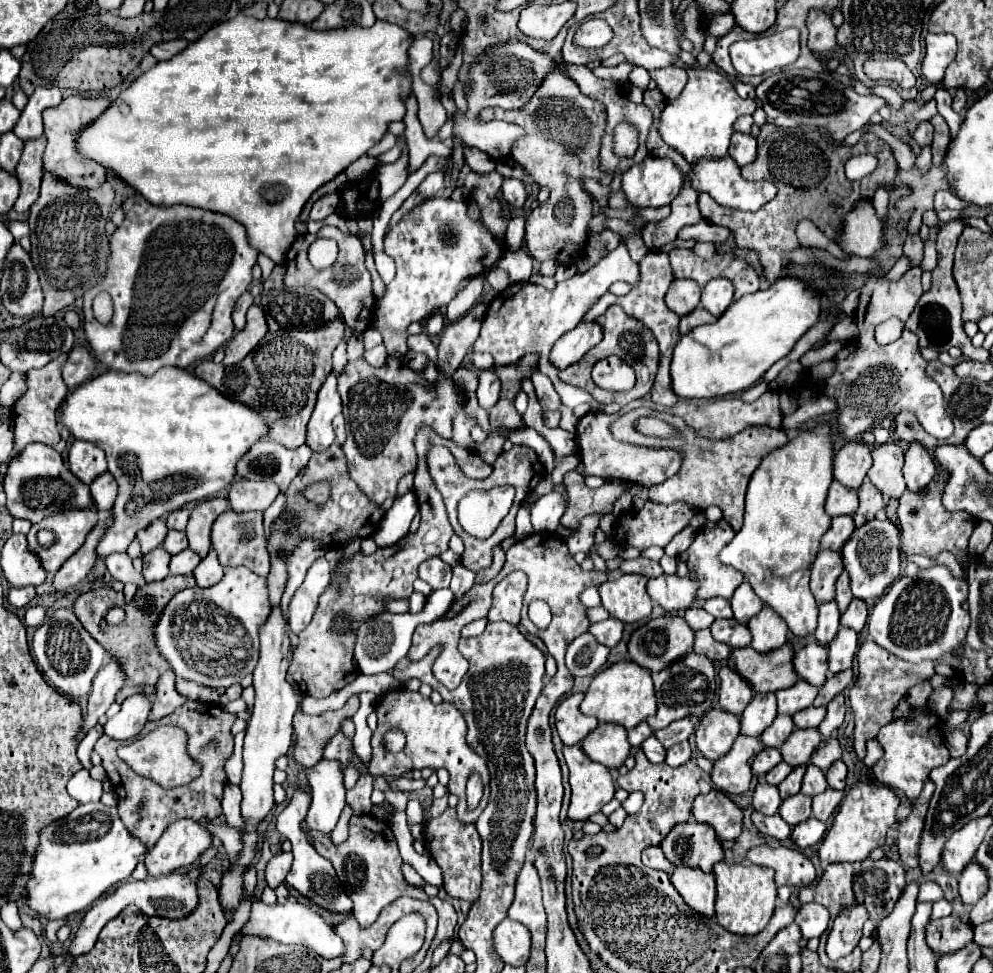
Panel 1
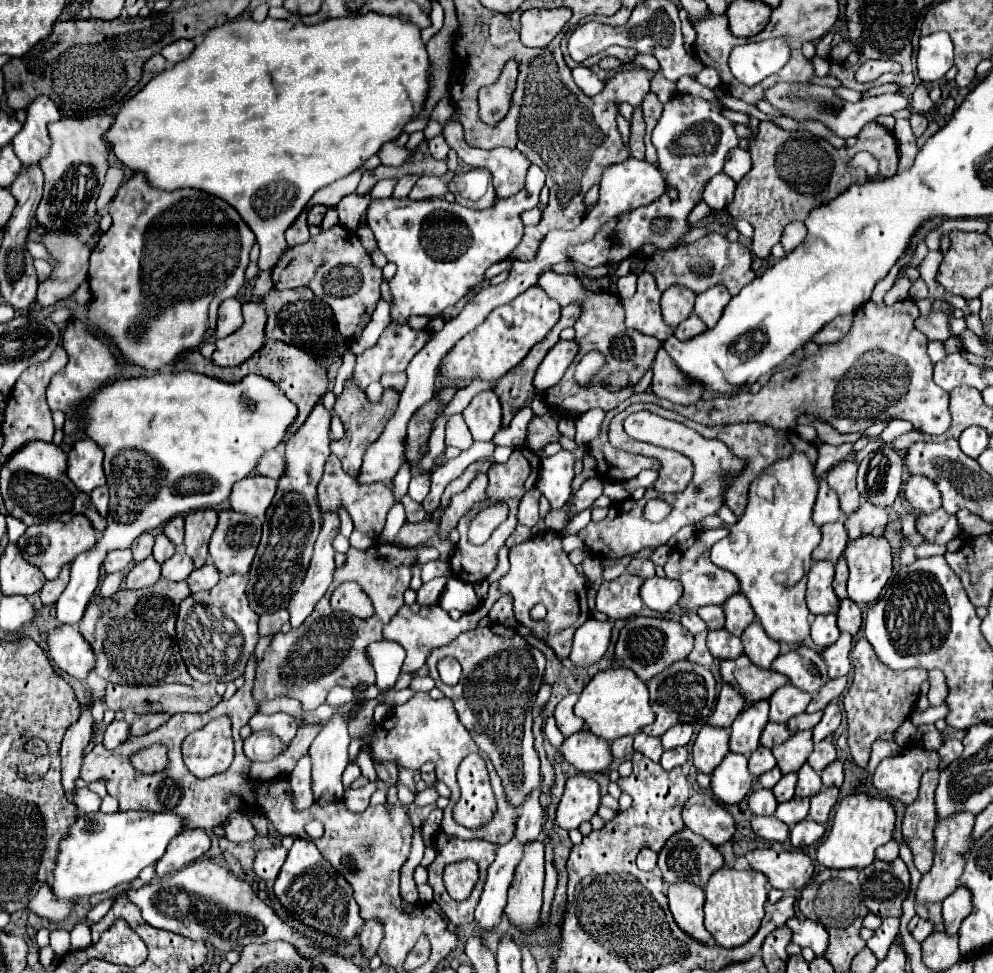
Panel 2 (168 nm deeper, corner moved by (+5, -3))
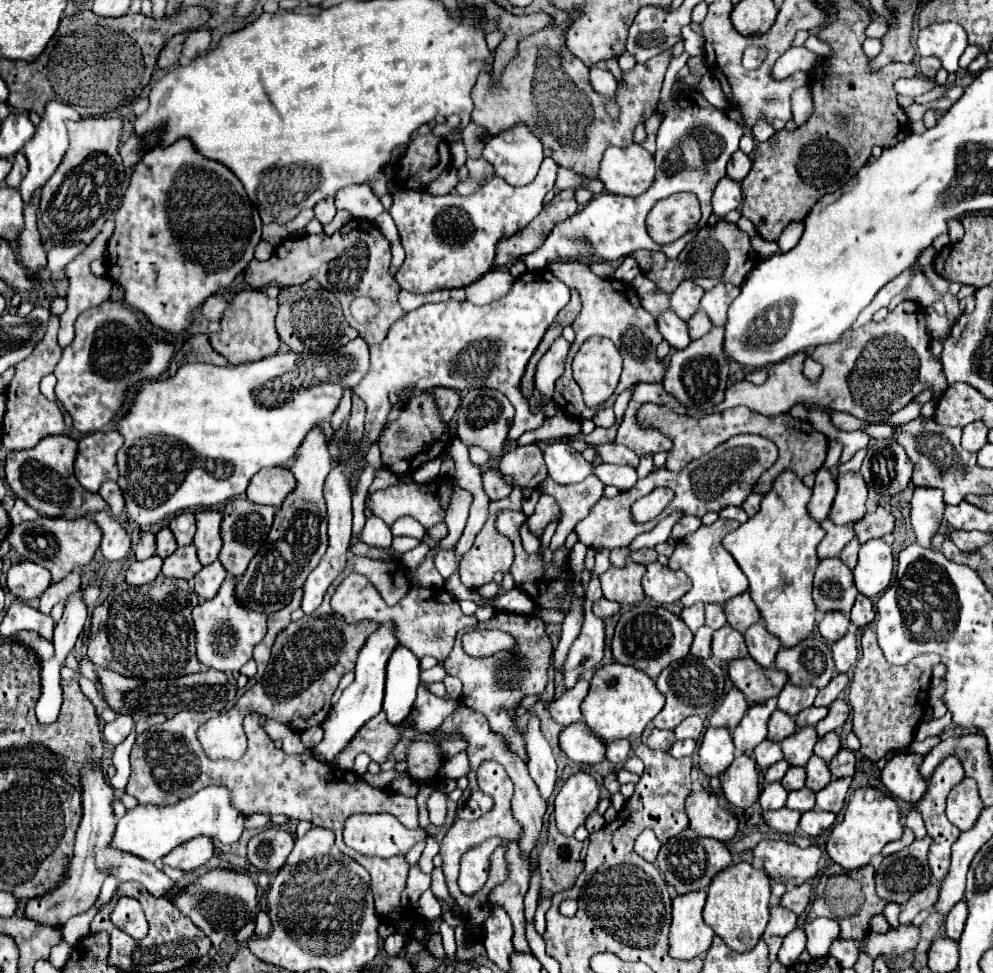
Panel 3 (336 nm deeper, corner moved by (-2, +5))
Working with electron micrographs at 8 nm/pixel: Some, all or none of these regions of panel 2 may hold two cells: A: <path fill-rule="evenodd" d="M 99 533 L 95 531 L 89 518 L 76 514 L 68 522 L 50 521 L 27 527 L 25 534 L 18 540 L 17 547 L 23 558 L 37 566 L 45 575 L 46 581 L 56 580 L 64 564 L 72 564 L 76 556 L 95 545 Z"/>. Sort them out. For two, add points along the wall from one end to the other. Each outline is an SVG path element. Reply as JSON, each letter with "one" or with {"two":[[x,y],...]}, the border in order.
{"A":"one"}

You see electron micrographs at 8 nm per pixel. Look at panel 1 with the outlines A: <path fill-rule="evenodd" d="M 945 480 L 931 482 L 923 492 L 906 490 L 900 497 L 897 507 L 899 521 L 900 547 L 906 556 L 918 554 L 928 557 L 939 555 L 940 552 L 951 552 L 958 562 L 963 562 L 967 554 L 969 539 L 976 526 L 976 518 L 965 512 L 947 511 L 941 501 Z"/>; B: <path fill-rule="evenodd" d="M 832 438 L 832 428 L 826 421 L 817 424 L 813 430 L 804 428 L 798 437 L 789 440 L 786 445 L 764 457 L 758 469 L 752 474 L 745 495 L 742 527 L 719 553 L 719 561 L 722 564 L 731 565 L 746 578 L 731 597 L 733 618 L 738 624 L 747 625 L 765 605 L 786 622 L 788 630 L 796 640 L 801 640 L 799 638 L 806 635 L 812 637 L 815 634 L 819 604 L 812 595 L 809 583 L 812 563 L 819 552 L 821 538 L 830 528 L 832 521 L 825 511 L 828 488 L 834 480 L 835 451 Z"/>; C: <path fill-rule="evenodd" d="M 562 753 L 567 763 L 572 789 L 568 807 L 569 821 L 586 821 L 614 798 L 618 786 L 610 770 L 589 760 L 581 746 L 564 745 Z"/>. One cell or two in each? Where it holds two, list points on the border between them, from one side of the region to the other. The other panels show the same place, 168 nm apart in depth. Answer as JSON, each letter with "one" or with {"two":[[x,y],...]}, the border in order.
{"A":"one","B":{"two":[[746,579],[746,582],[763,605]]},"C":"one"}

